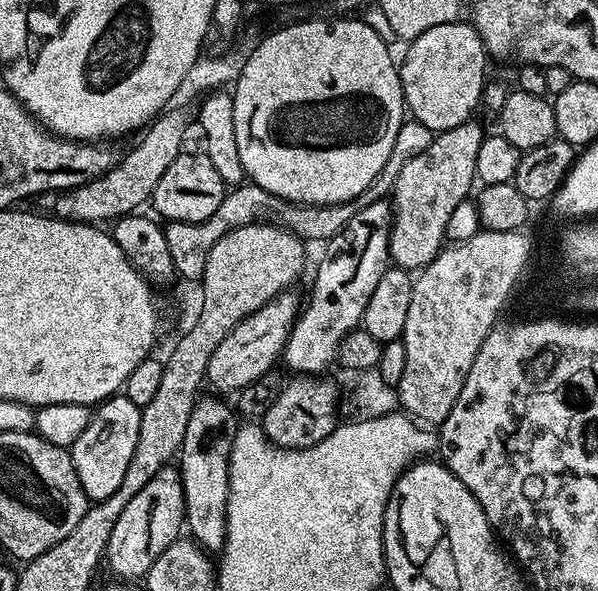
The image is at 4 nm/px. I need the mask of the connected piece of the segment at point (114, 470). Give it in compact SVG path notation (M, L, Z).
M117 393L112 398L105 399L91 412L91 419L86 429L71 445L74 469L78 473L78 481L82 481L82 489L89 500L108 499L110 493L114 493L114 489L122 485L122 476L130 465L130 457L134 457L134 445L138 445L141 410L123 393Z

